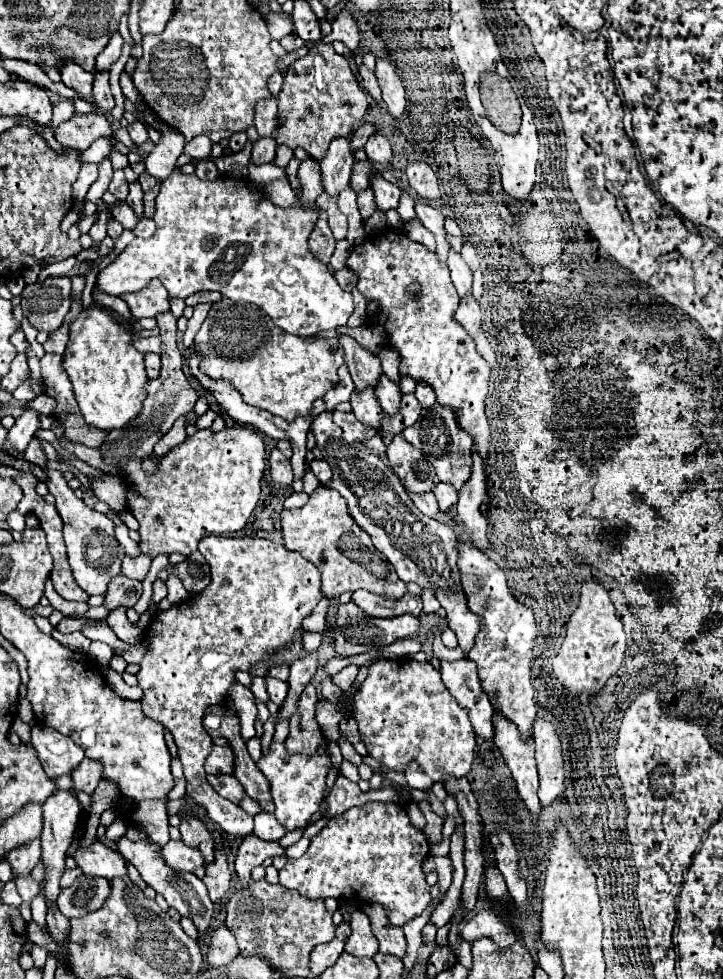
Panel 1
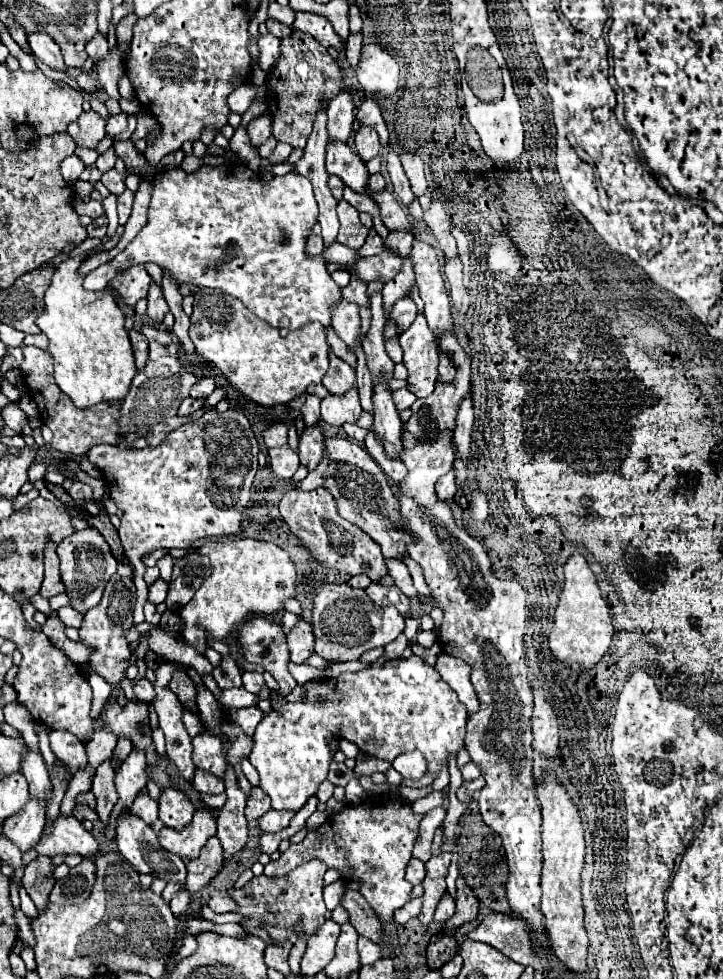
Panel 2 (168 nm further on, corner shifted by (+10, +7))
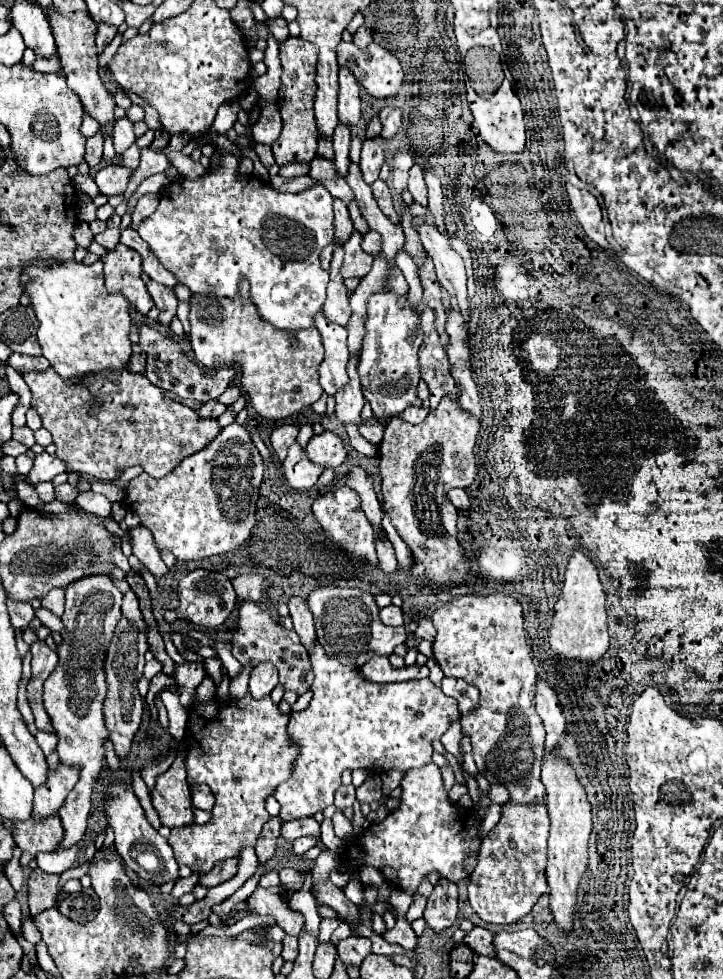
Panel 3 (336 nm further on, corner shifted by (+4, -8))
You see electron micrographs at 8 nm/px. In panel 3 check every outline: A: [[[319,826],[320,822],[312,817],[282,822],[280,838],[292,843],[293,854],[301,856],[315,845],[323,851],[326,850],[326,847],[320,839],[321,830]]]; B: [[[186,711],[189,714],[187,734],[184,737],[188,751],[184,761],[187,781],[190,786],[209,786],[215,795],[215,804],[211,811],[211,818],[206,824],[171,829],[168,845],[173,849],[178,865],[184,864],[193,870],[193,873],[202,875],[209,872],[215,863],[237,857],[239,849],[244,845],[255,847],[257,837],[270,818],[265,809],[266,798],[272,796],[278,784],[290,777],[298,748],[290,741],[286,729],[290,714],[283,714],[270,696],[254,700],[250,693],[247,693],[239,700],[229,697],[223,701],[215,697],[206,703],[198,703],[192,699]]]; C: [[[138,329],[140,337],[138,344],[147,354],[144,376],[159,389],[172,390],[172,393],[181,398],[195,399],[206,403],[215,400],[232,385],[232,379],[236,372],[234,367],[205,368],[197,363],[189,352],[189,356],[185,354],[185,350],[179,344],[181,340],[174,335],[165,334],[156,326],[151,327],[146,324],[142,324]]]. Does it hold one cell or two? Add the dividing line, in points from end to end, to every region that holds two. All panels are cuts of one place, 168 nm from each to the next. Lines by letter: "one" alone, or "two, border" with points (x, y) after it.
A: two, border (292, 843), (301, 836), (312, 836), (316, 840), (316, 845)
B: one
C: one

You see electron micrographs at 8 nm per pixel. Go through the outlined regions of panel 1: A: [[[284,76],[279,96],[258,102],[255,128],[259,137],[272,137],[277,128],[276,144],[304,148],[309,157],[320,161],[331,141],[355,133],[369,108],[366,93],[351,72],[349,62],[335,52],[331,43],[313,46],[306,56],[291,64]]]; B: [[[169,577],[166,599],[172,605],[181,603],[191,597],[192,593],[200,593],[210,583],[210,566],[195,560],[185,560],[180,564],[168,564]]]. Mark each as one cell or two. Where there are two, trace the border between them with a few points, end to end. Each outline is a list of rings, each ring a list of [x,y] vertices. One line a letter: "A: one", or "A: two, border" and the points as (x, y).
A: two, border (277, 98), (277, 113), (277, 127)
B: two, border (169, 575), (171, 573), (175, 574), (190, 594)

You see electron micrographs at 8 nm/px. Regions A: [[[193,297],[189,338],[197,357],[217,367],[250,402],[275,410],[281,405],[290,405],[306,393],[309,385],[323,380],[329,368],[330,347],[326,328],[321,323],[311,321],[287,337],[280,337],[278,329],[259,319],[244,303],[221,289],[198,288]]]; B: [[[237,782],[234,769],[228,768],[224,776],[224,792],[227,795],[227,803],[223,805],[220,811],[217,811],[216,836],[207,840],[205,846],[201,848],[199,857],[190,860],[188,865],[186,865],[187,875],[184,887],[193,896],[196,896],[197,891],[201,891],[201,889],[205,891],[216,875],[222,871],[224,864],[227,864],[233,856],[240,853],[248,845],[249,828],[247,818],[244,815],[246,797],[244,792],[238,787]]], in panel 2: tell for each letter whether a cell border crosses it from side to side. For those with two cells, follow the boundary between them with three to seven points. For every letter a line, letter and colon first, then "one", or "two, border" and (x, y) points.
A: one
B: two, border (216, 836), (222, 848), (224, 863)

